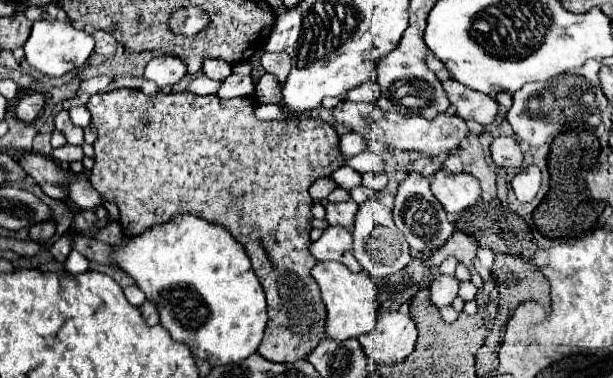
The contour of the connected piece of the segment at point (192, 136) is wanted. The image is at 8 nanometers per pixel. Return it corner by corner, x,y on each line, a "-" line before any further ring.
113,90
113,92
105,92
105,94
95,94
89,98
87,102
87,110
91,112
91,122
97,126
97,140
93,144
95,148
95,166
89,174
89,182
91,186
105,196
105,200
113,202
119,208
119,224
123,230
125,238
135,238
139,234
143,234
145,230
165,224
169,220
173,220
175,216
183,216
183,214
195,214
203,220
207,220
209,224
219,224
223,228
227,228
231,232
231,236
245,244
245,252
253,264
253,272
257,274
265,296
267,296
267,306
269,306
269,322
265,328
265,336
263,342
259,346
259,354
265,356
271,362
295,362
295,360
303,360
307,358
307,354
319,344
319,340
323,338
323,326
325,326
325,306
321,302
319,296
319,288
315,278
311,276
311,268
317,264
317,260
311,256
311,252
307,250
309,246
309,232
311,232
311,206
313,200
309,200
309,186
313,184
315,178
321,176
331,176
339,166
343,166
343,156
337,148
337,132
335,128
321,128
323,122
321,120
299,120
299,122
265,122
265,120
257,120
255,116
255,102
247,96
239,96
239,98
229,98
223,100
217,94
207,94
207,96
199,96
193,92
179,92
179,94
143,94
141,90

